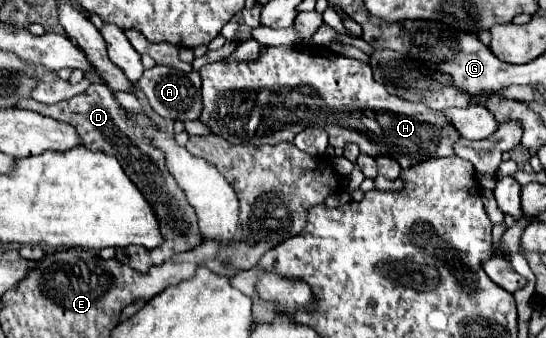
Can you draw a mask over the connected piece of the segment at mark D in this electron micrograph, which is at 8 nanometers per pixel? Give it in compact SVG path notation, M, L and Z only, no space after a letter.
M95 82L83 94L77 94L71 100L63 100L57 104L41 104L35 100L23 100L23 102L19 102L19 108L35 110L43 116L55 118L59 122L67 122L67 124L75 126L75 130L81 138L81 146L85 146L91 152L105 152L109 156L115 156L119 160L119 164L123 166L123 170L133 180L133 184L143 192L143 196L155 210L155 216L159 216L159 222L161 222L159 232L163 234L165 242L147 252L137 252L137 246L119 248L119 250L115 250L115 258L119 262L131 266L133 270L147 272L151 266L163 264L173 254L193 250L195 246L199 246L203 242L203 234L199 234L195 210L189 206L183 190L179 188L175 178L169 174L169 170L163 162L163 152L155 150L155 146L151 146L147 142L147 138L143 138L143 130L139 130L139 126L135 126L135 118L127 118L127 110L117 102L115 94L105 84Z

